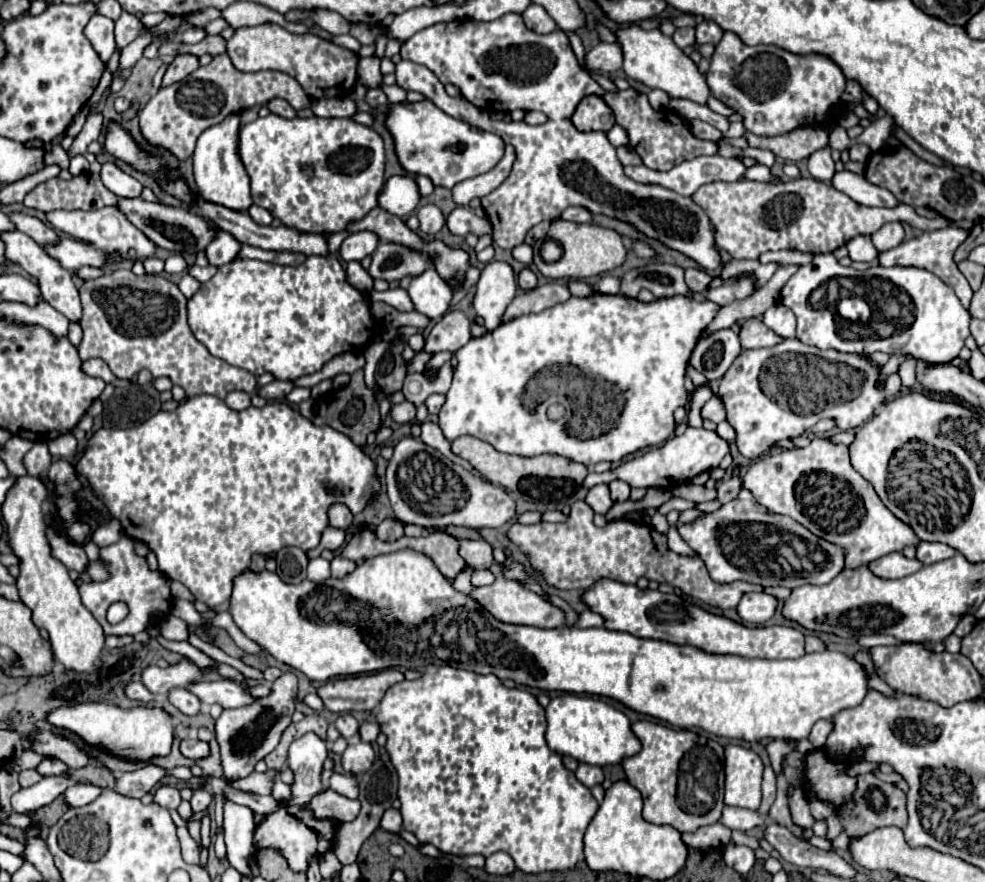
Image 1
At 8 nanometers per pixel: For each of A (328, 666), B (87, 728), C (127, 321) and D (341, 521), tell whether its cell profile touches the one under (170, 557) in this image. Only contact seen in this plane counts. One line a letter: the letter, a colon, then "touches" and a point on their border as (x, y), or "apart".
A: touches (232, 580)
B: apart
C: touches (207, 394)
D: touches (339, 502)

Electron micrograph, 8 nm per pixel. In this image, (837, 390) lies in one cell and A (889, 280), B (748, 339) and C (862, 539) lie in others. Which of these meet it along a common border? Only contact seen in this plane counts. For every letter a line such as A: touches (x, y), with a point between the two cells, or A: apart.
A: touches (830, 348)
B: touches (764, 347)
C: touches (761, 456)

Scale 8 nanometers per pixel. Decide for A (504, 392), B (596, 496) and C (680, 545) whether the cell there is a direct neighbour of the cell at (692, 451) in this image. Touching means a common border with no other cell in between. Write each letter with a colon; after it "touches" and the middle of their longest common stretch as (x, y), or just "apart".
A: touches (641, 451)
B: touches (597, 485)
C: apart

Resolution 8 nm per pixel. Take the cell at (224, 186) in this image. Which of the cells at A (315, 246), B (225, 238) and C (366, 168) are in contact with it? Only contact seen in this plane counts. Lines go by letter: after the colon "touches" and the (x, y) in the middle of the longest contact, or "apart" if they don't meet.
A: touches (222, 206)
B: apart
C: touches (244, 166)

